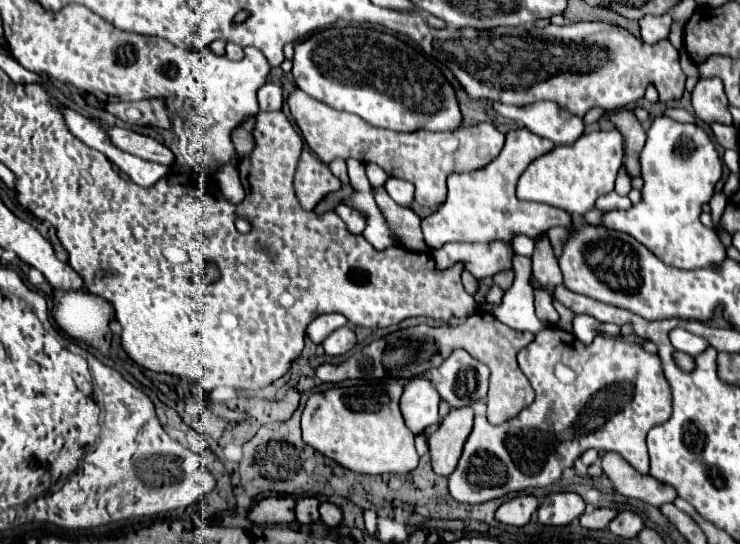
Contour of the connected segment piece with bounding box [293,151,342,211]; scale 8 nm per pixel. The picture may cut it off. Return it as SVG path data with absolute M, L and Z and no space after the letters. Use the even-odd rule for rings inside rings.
M309 151L301 153L293 185L295 195L305 211L313 211L325 195L342 187L341 181L329 171L329 167Z

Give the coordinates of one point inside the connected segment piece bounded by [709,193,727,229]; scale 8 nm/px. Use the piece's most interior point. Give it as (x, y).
(718, 201)

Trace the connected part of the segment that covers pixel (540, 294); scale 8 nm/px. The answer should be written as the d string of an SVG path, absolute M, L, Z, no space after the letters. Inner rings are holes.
M535 291L535 311L545 325L555 325L559 321L559 313L553 309L551 297L545 291Z

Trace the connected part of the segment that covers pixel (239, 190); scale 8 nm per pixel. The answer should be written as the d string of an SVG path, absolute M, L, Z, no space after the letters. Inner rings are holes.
M233 159L229 165L223 165L217 173L215 179L221 187L221 193L225 195L225 199L229 199L231 203L239 203L245 197L245 191L239 183L239 173L237 173L237 159Z

